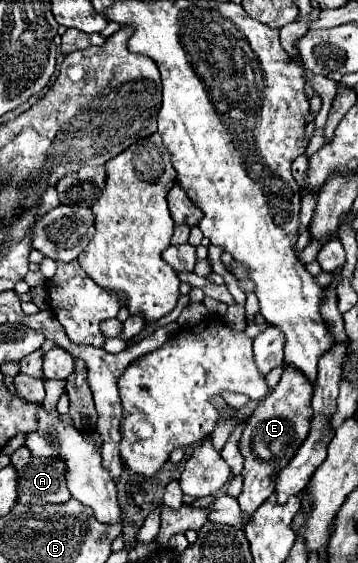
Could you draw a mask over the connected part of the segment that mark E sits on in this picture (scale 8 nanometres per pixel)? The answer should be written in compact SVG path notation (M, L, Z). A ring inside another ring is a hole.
M285 365L281 381L277 387L257 405L253 415L247 421L247 427L239 439L239 451L245 457L243 467L243 491L237 497L239 505L247 515L253 515L253 511L275 491L275 475L291 461L291 457L297 453L299 445L309 433L309 421L311 421L311 393L313 385L307 379L307 375L299 373L299 369Z

